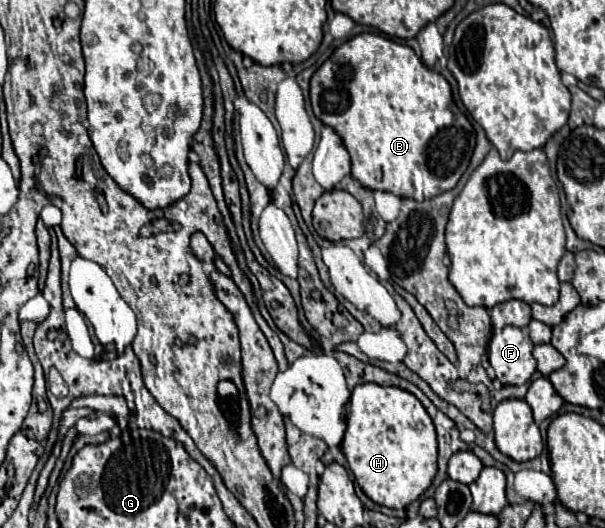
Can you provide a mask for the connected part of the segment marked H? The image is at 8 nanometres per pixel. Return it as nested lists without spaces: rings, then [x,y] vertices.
[[[358,384],[352,390],[342,452],[362,492],[372,502],[394,510],[418,500],[438,472],[438,442],[432,418],[416,396],[394,386]]]

